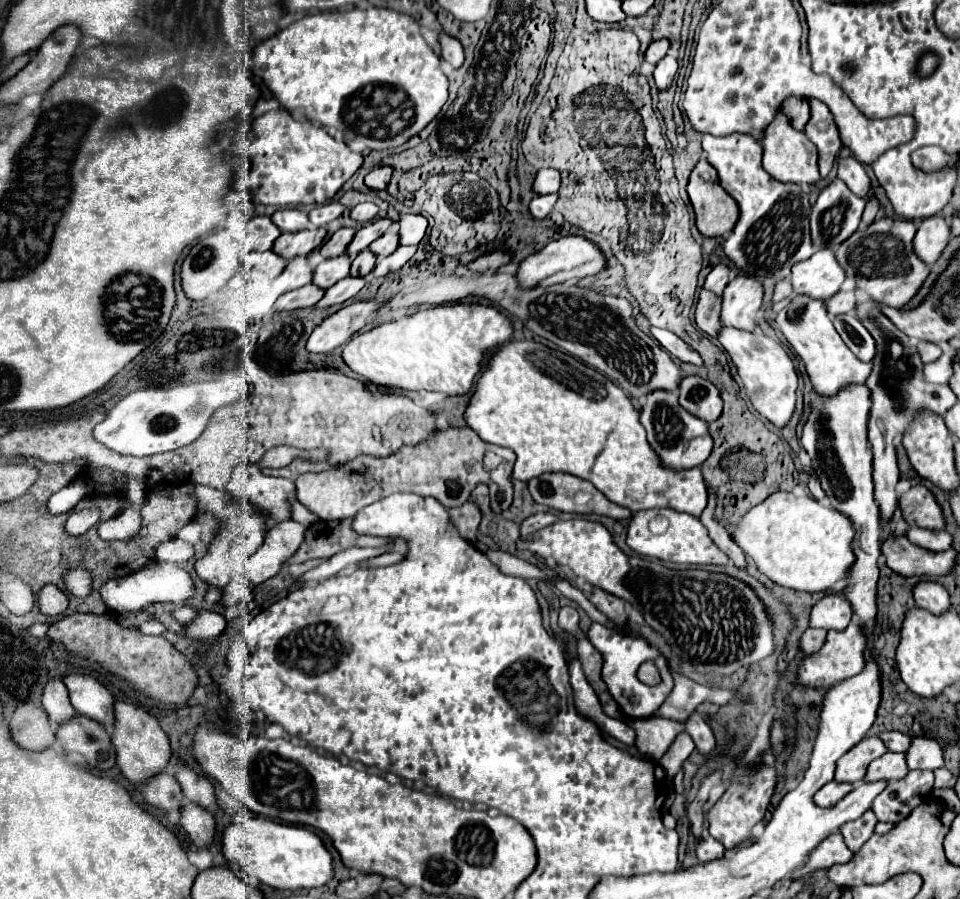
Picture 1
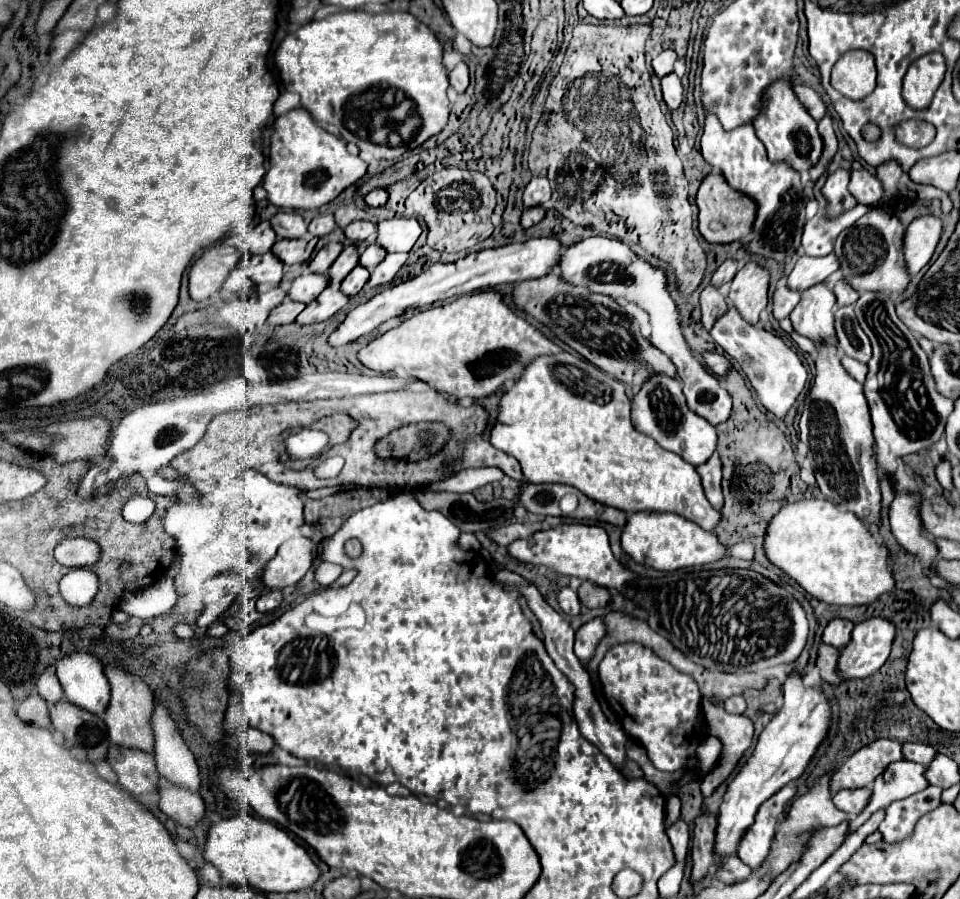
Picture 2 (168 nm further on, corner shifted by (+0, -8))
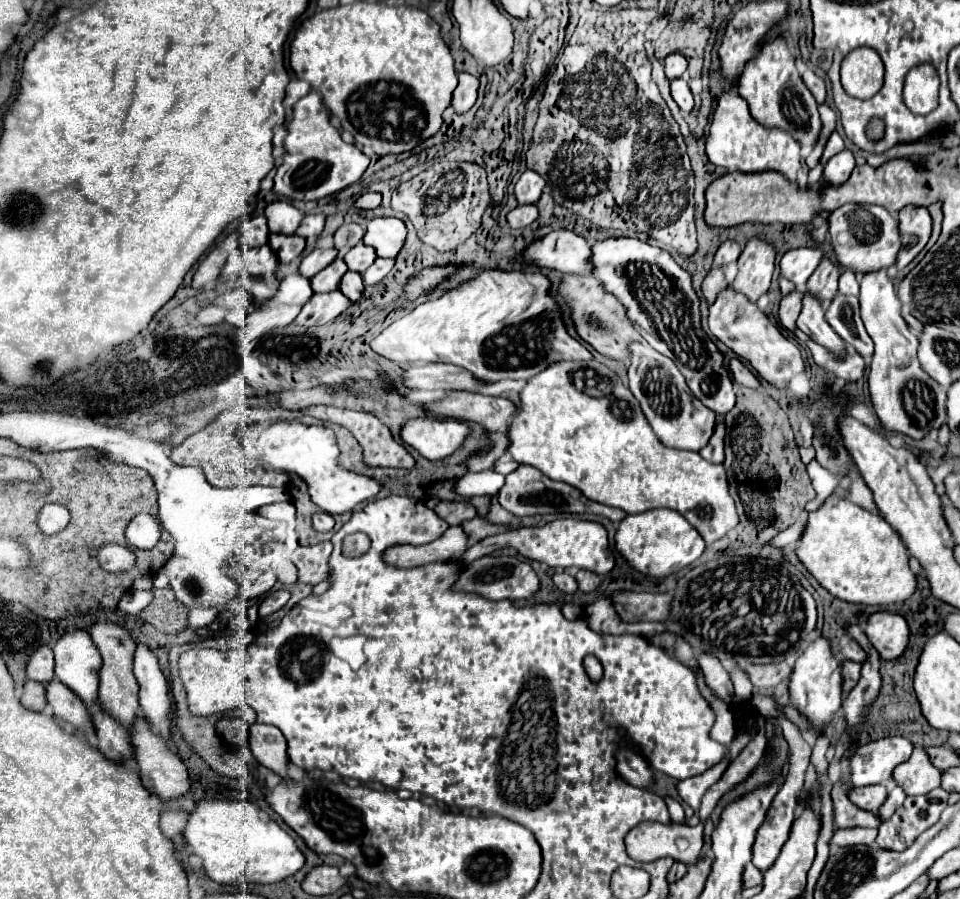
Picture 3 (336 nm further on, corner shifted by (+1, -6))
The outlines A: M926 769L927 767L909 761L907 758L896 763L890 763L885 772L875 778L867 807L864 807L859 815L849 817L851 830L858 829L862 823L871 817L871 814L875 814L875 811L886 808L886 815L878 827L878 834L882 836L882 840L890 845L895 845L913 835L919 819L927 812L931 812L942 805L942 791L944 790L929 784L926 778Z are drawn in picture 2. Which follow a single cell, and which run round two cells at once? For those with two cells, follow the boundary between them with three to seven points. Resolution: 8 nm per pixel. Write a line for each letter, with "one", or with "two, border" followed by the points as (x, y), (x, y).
A: two, border (930, 785), (904, 798), (894, 800), (886, 808)

